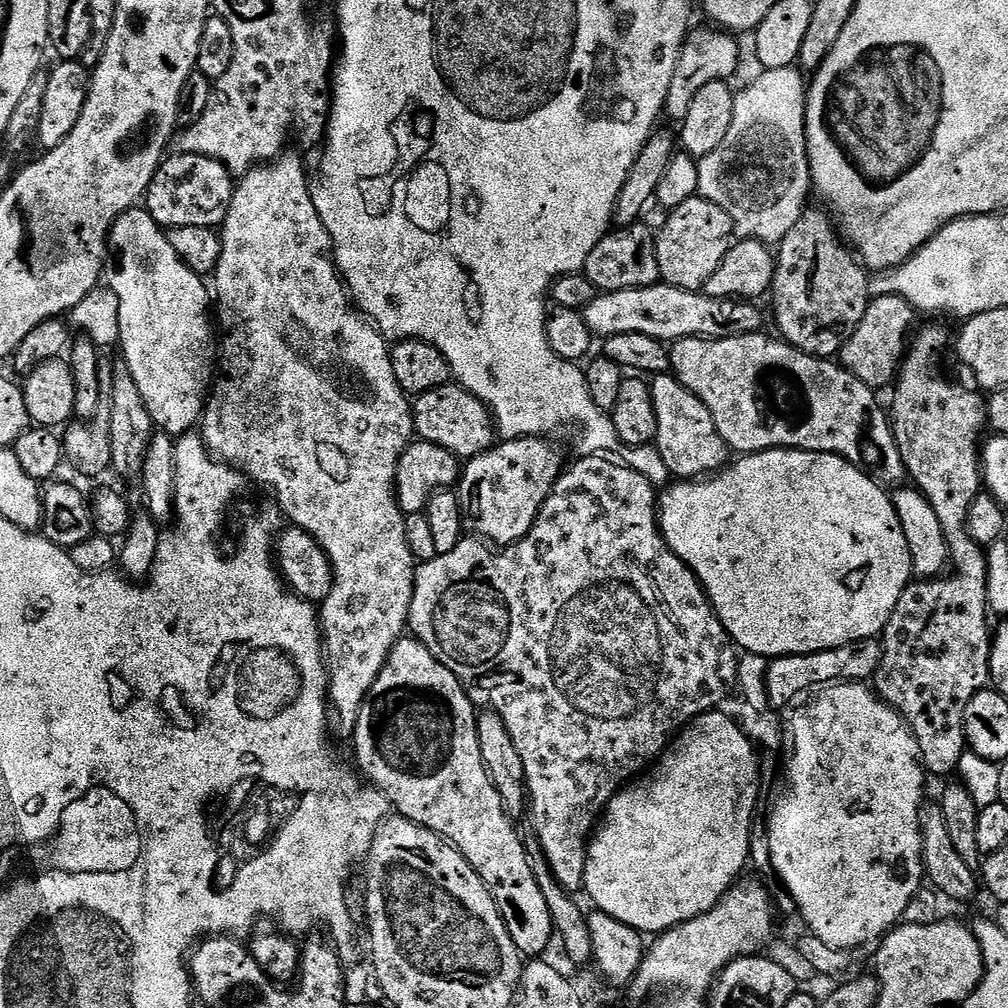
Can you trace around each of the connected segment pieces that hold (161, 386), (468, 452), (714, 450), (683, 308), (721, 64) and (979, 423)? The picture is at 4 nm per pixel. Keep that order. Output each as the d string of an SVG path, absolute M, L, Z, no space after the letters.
M140 206L118 216L108 231L102 280L118 296L118 348L122 350L123 363L138 386L153 425L171 436L189 433L203 413L208 390L208 378L204 374L208 360L214 356L209 285L207 288L200 275L184 265L178 254L174 254L174 246L169 242L165 229L147 216Z
M455 382L415 397L412 404L412 426L419 439L442 446L458 458L477 456L494 444L494 424L487 406Z
M671 374L651 377L650 389L656 419L654 446L662 454L669 473L680 480L691 480L721 471L729 463L730 449L722 434L718 434L710 410Z
M661 282L649 288L597 294L582 313L586 326L596 338L614 334L650 334L650 338L665 342L685 340L687 336L721 340L761 331L760 312L754 305L752 302L711 299L703 291L687 292Z
M715 27L700 28L689 31L684 45L680 47L680 57L674 66L674 78L670 78L670 88L666 90L663 115L669 116L673 122L686 118L686 110L690 110L690 102L694 102L694 94L702 90L709 82L719 80L731 81L736 67L740 64L740 48L736 45L737 37Z
M928 324L918 332L911 337L910 347L894 381L896 393L892 396L890 423L907 479L924 495L926 502L934 506L934 514L938 514L938 522L942 522L942 534L946 538L951 571L935 578L920 578L909 583L902 598L898 598L898 606L894 606L894 614L890 614L882 633L884 653L874 677L874 691L880 699L896 709L912 729L925 769L931 775L933 772L936 776L948 776L959 769L960 759L966 751L966 706L970 698L974 698L974 694L985 691L990 684L988 667L992 632L990 624L988 628L988 558L985 549L970 536L967 528L968 511L976 496L982 492L982 436L979 436L979 432L985 431L988 405L979 391L971 387L963 388L960 384L951 384L936 369L932 360L938 359L943 354L944 347L947 344L949 347L950 344L947 330L936 324Z

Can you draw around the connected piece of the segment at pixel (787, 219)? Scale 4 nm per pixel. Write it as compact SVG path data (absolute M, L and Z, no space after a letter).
M794 66L765 69L759 74L752 84L737 93L734 119L721 145L697 161L697 195L714 202L730 216L733 233L739 239L758 240L776 246L794 228L794 223L806 210L806 196L812 190L804 130L807 85L805 75Z

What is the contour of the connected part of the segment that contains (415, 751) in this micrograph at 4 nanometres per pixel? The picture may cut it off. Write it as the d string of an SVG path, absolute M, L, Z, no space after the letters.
M401 638L388 655L388 661L378 674L378 678L374 682L374 686L370 686L370 690L366 694L366 698L362 702L362 706L356 715L356 726L350 733L352 744L356 747L356 760L360 763L359 771L369 776L371 787L383 794L384 799L399 815L405 816L410 822L421 824L424 828L429 828L434 834L438 834L443 840L452 844L460 853L462 858L466 858L466 862L470 862L470 866L478 874L478 878L482 878L482 882L486 886L486 890L490 890L490 894L494 898L494 902L500 911L500 917L504 919L506 930L510 934L510 938L514 942L514 946L520 951L521 957L524 958L540 958L545 955L544 951L548 948L548 943L554 940L554 929L552 919L550 918L550 910L546 906L546 898L542 898L542 890L538 890L538 882L534 878L534 870L530 870L530 862L526 858L526 850L521 833L516 833L513 817L504 811L502 806L502 798L498 798L498 790L494 790L494 786L488 777L486 766L482 762L482 750L478 750L478 734L476 733L476 717L478 715L477 705L472 703L472 699L468 696L468 692L460 684L458 677L450 670L446 670L446 666L442 666L442 662L438 662L434 658L434 654L430 654L430 650L426 650L426 646L421 640L415 638Z

